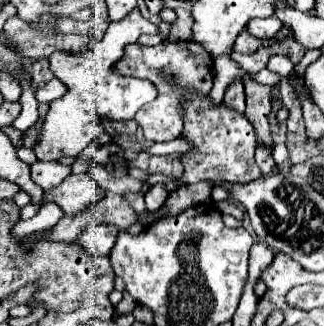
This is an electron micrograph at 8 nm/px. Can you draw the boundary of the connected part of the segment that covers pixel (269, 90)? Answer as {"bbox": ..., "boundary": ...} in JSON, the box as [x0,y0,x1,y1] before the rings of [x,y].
{"bbox":[243,78,273,148],"boundary":[[[249,78],[249,82],[243,82],[245,96],[247,96],[247,110],[245,116],[253,124],[257,136],[273,148],[271,130],[269,130],[269,112],[271,112],[271,98],[273,98],[273,86],[261,86]]]}

